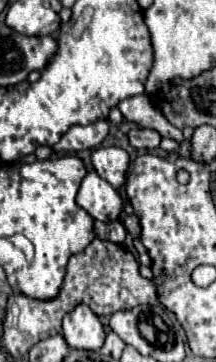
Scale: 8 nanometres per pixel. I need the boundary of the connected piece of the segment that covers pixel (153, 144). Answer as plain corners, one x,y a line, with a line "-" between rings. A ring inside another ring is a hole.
135,128
135,130
127,132
127,138
129,138
129,144
137,150
155,150
155,148
159,148
161,136
149,128

